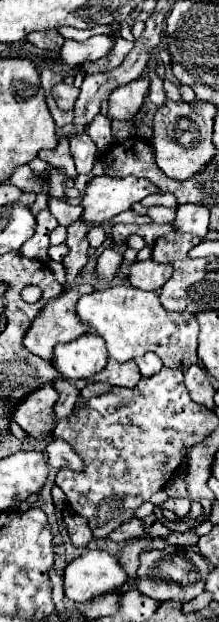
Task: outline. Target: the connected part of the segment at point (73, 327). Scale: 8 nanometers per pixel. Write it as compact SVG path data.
M79 285L79 287L69 287L69 289L65 289L59 297L49 299L47 305L39 311L37 319L31 323L31 327L29 327L29 331L27 331L25 339L23 339L23 345L25 345L31 353L35 353L35 355L39 355L39 357L49 357L49 361L51 361L51 359L53 359L53 347L57 345L57 341L69 343L69 341L81 337L83 333L87 333L87 331L89 331L89 325L83 323L83 321L77 317L77 313L75 313L75 303L77 303L77 299L79 299L83 293L91 293L91 291L93 291L91 285Z

